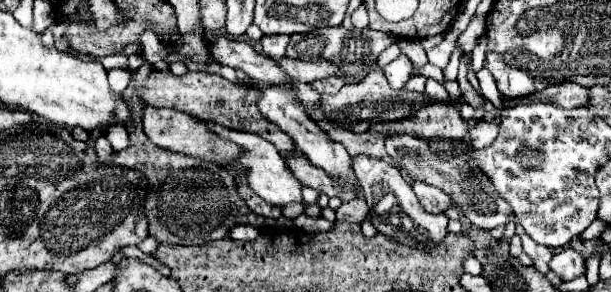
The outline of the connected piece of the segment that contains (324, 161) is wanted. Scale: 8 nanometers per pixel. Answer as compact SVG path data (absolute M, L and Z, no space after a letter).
M271 85L271 87L263 89L261 97L257 99L257 109L259 109L259 113L261 113L265 119L273 121L275 125L281 125L281 131L283 131L283 133L289 133L289 137L293 137L297 149L303 151L303 155L305 155L315 167L327 171L331 177L339 179L343 185L357 185L357 177L355 177L355 173L353 173L353 167L349 165L349 163L351 163L351 157L349 157L347 149L345 149L341 143L333 141L319 125L315 125L315 123L307 117L307 113L305 113L301 101L297 99L297 95L295 95L293 91L285 91L285 89L279 87L279 85Z

